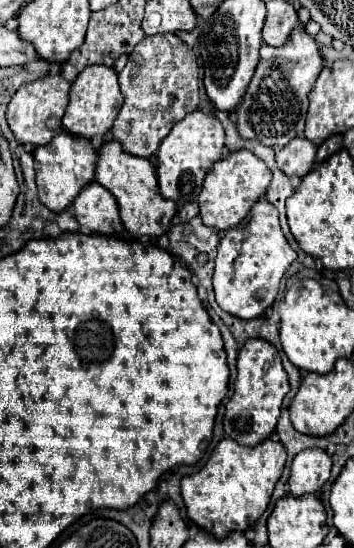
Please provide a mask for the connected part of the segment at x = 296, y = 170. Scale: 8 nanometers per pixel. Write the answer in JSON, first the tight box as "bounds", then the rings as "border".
{"bounds":[275,137,317,177],"border":[[[297,137],[293,139],[293,143],[287,143],[285,147],[275,151],[275,161],[285,175],[305,177],[315,165],[315,153],[317,147],[309,143],[309,139]]]}

